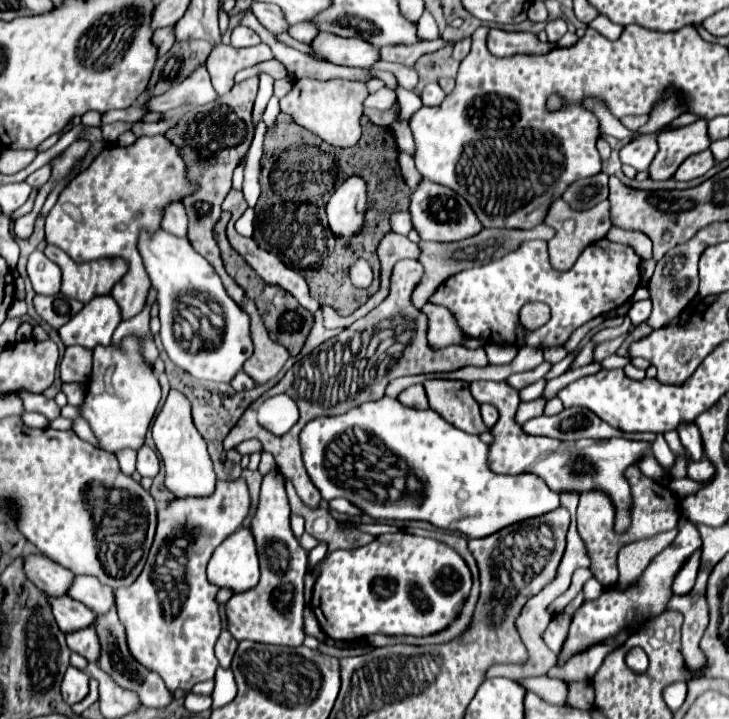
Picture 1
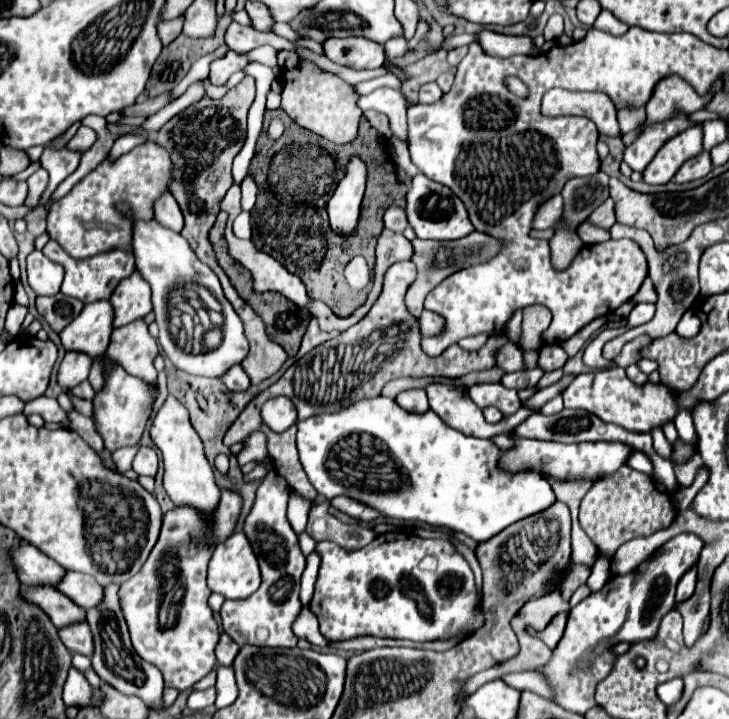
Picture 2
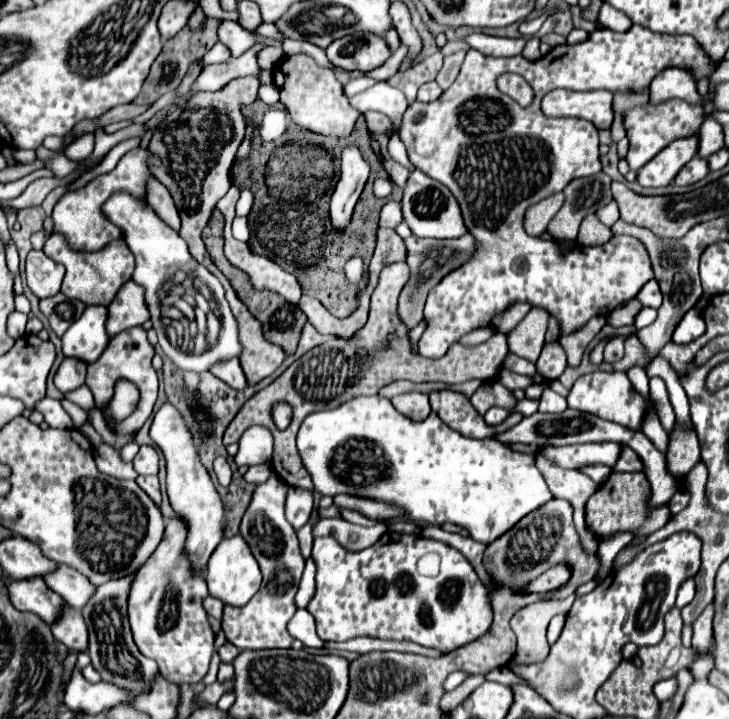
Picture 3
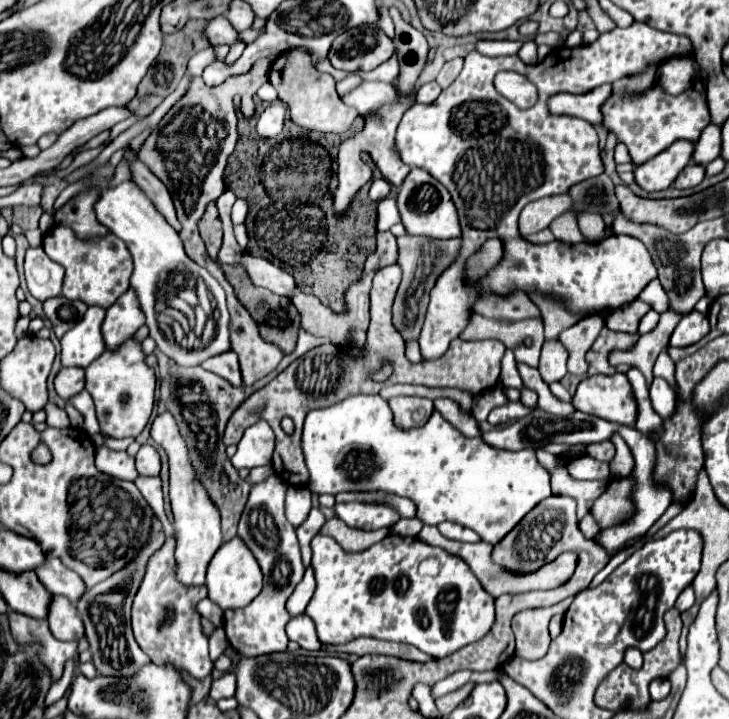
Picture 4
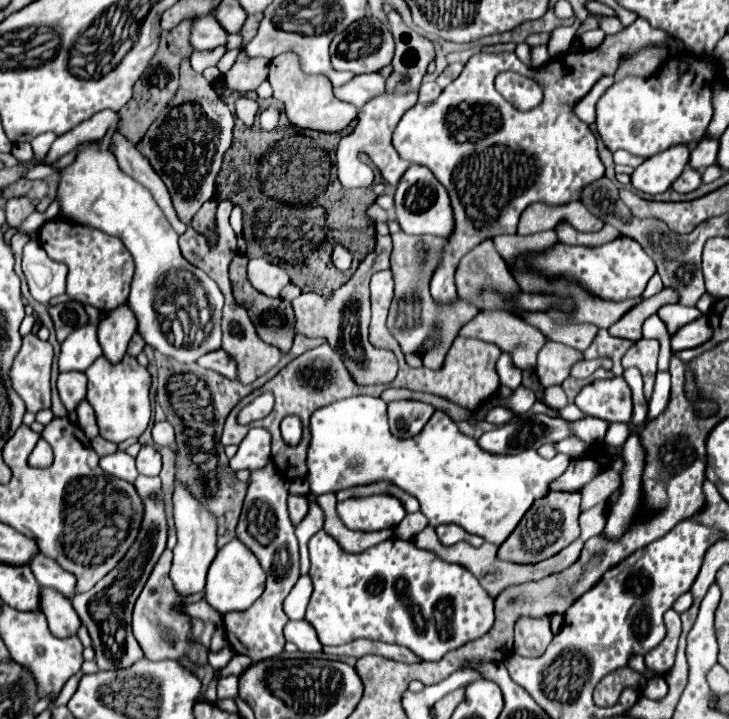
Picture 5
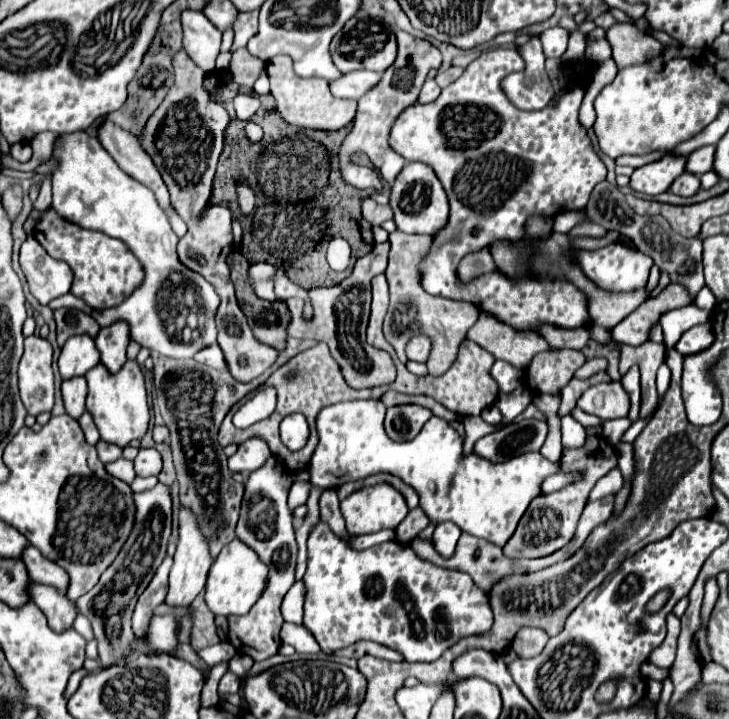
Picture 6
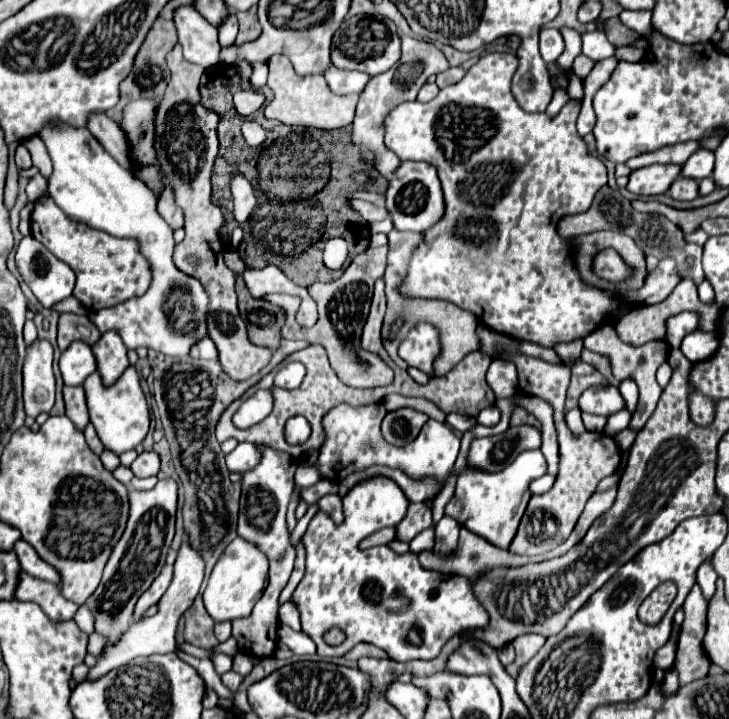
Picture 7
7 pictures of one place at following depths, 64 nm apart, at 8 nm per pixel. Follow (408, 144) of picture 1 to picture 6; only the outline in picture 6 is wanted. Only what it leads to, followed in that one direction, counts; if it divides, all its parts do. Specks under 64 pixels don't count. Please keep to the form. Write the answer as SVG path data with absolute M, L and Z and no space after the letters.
M368 70L348 72L340 80L334 82L334 96L336 98L348 98L348 100L360 100L378 82L380 82L378 72L368 72Z

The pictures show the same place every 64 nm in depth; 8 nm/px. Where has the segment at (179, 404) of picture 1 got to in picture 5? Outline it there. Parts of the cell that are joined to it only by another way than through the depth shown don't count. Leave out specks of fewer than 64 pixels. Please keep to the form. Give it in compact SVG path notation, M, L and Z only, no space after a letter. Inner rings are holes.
M160 420L154 422L152 426L152 438L158 446L166 446L176 454L176 432L172 428L172 424L168 424L168 420ZM178 478L174 480L172 502L174 502L174 524L176 524L178 542L174 546L174 564L170 570L170 578L174 582L174 588L182 596L188 596L188 594L204 590L208 566L212 564L212 560L218 552L216 516L212 516L212 512L208 512L208 508L204 508L204 504L200 504L196 500L196 496L192 496L192 492L188 492L188 486Z

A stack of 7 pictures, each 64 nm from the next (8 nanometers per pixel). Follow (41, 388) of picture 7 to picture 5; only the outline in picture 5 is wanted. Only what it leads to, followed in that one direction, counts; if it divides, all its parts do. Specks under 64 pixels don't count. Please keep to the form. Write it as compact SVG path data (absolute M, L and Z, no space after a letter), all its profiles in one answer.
M36 334L22 338L20 352L16 354L10 380L14 392L26 402L28 412L50 408L50 366L54 350L50 342L40 340Z

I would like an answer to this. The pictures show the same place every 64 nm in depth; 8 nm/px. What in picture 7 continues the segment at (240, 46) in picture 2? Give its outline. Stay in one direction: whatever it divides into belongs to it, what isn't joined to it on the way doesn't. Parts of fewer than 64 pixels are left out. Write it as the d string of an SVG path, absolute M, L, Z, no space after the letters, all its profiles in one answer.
M180 6L174 12L174 22L178 28L180 46L184 48L184 58L204 70L216 66L222 50L218 42L218 28L208 24L192 6Z

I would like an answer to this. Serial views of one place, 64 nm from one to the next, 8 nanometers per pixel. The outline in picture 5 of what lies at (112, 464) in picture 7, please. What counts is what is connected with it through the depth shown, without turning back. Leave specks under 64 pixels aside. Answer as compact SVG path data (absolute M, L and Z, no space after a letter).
M98 435L92 440L92 447L99 455L99 457L105 456L106 454L112 454L118 450L117 444L105 440L100 435Z

